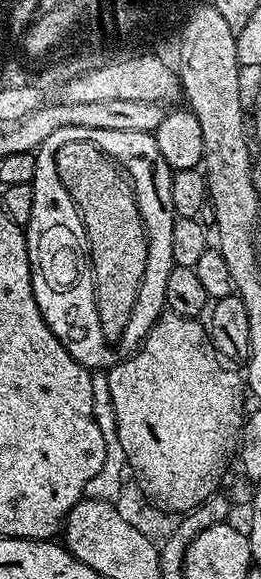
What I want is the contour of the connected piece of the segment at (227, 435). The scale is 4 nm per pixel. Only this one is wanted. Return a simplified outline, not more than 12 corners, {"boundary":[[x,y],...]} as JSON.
{"boundary":[[167,311],[105,375],[123,458],[168,513],[220,490],[244,376]]}

